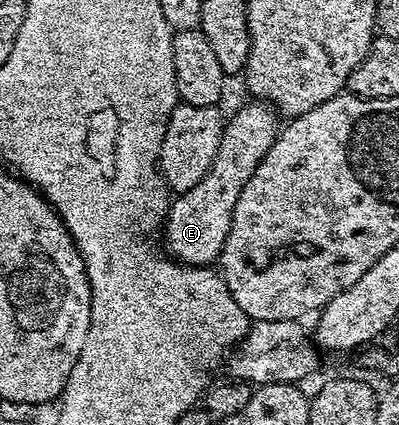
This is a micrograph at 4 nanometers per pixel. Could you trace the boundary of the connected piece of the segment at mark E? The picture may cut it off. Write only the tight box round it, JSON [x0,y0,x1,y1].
[161,101,277,267]

